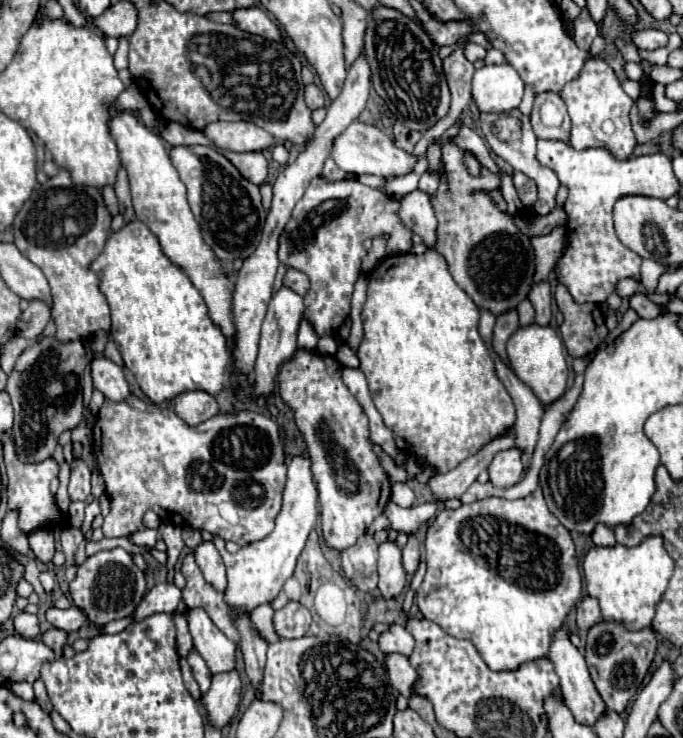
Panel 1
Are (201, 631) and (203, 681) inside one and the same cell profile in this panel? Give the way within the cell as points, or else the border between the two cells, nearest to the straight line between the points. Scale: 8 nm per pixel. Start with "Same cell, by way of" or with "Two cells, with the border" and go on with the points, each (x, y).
Two cells, with the border (193, 648), (196, 648), (202, 659), (206, 661), (206, 665), (208, 665), (208, 669), (210, 669), (210, 673), (213, 676)

